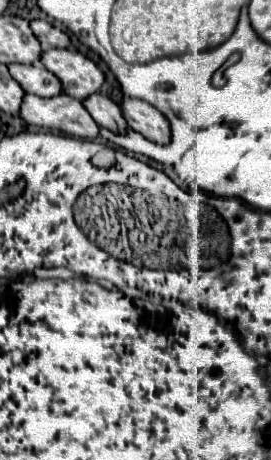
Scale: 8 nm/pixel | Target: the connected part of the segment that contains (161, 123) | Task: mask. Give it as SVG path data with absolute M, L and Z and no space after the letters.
M125 98L123 100L123 114L131 130L143 134L147 140L155 144L169 144L171 142L171 130L167 118L147 102Z

